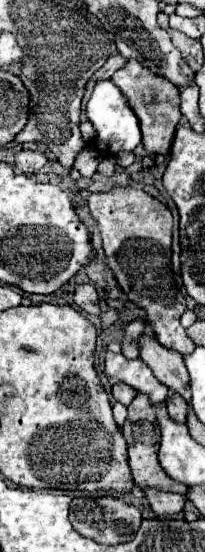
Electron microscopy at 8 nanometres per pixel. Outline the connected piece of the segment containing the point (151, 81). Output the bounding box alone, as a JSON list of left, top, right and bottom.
[112,60,180,154]

